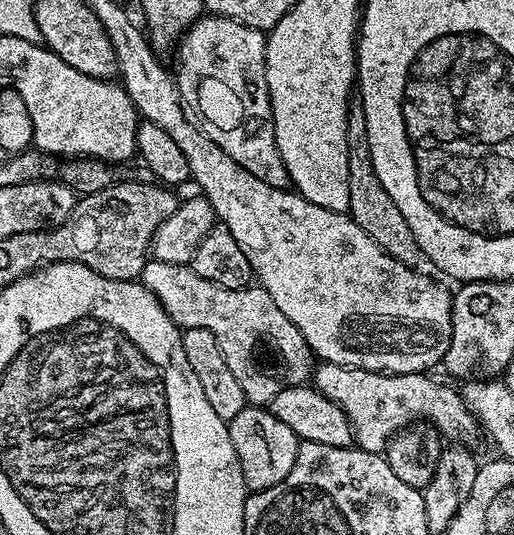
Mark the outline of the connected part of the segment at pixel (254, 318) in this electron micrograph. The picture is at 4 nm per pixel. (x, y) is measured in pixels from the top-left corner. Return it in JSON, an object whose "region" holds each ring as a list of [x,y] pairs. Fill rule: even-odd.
{"region":[[[149,258],[149,259],[148,259],[148,260],[147,260],[147,262],[145,262],[145,264],[144,264],[144,268],[143,268],[143,270],[141,270],[141,272],[140,272],[140,274],[139,274],[139,277],[138,277],[138,280],[139,280],[139,283],[141,283],[141,284],[143,284],[143,285],[144,285],[144,288],[145,288],[145,289],[146,289],[146,290],[150,290],[150,294],[154,294],[154,298],[158,298],[158,302],[159,302],[159,303],[160,303],[160,305],[161,305],[161,306],[163,306],[163,308],[164,308],[164,309],[165,309],[165,310],[166,310],[166,314],[167,314],[167,315],[168,315],[168,317],[169,317],[169,318],[171,318],[171,320],[172,320],[172,321],[173,321],[173,322],[174,322],[174,323],[176,323],[176,325],[177,325],[177,326],[179,326],[179,328],[181,328],[181,329],[182,329],[182,330],[183,330],[183,329],[186,329],[186,328],[205,328],[205,329],[206,329],[206,330],[210,330],[210,334],[214,334],[214,338],[218,338],[218,346],[219,346],[219,347],[220,347],[220,349],[221,349],[221,350],[222,350],[222,358],[226,358],[226,366],[230,366],[230,374],[234,374],[234,378],[238,378],[238,386],[242,386],[242,394],[243,394],[243,395],[244,395],[244,399],[245,399],[245,401],[247,401],[247,403],[248,403],[248,404],[249,404],[249,405],[252,405],[252,406],[266,406],[266,405],[267,405],[267,404],[269,404],[269,402],[270,402],[270,401],[271,401],[271,400],[272,400],[272,399],[273,399],[273,398],[274,398],[274,394],[278,394],[278,390],[279,390],[279,389],[280,389],[280,387],[282,387],[282,384],[281,384],[281,381],[283,381],[283,383],[284,383],[284,384],[285,384],[285,385],[288,385],[288,386],[291,386],[291,385],[294,385],[294,384],[308,384],[308,383],[309,383],[309,380],[310,380],[310,377],[311,377],[311,376],[312,376],[312,375],[313,375],[313,372],[314,372],[314,353],[313,353],[313,350],[312,350],[312,347],[310,347],[310,345],[308,345],[308,343],[307,343],[307,342],[306,342],[306,338],[302,338],[302,334],[301,334],[301,333],[300,333],[300,331],[299,331],[299,330],[298,330],[298,326],[294,326],[294,322],[290,322],[290,318],[286,318],[286,314],[282,314],[282,310],[278,310],[278,306],[274,306],[274,298],[270,298],[270,294],[269,294],[269,293],[268,293],[268,292],[267,292],[267,291],[266,291],[266,289],[265,289],[265,288],[262,288],[262,287],[259,287],[259,286],[249,286],[249,287],[247,287],[247,288],[227,288],[227,287],[226,287],[226,286],[218,286],[218,285],[217,285],[217,284],[215,284],[215,283],[214,283],[214,282],[210,282],[210,281],[209,281],[209,280],[207,280],[207,279],[206,279],[206,278],[202,278],[202,277],[201,277],[201,276],[200,276],[200,275],[198,275],[198,274],[197,274],[197,272],[195,272],[195,271],[194,271],[194,269],[192,269],[192,268],[191,268],[191,267],[190,267],[190,266],[189,266],[189,265],[187,265],[187,264],[171,264],[171,263],[170,263],[170,262],[162,262],[162,261],[161,261],[161,260],[154,260],[154,259],[151,259],[151,258]],[[272,364],[273,364],[273,366],[274,366],[274,367],[276,367],[276,368],[280,368],[280,376],[281,376],[281,378],[282,378],[282,379],[284,379],[284,380],[281,380],[281,381],[276,381],[276,380],[275,380],[275,378],[274,378],[274,377],[272,377]]]}

